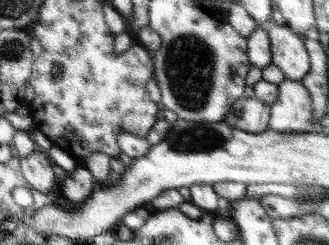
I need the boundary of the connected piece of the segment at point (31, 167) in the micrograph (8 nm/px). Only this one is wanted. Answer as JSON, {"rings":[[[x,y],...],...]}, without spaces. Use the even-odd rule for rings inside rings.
{"rings":[[[40,148],[19,160],[23,177],[32,185],[33,192],[39,196],[50,194],[57,188],[53,164],[48,153]]]}

